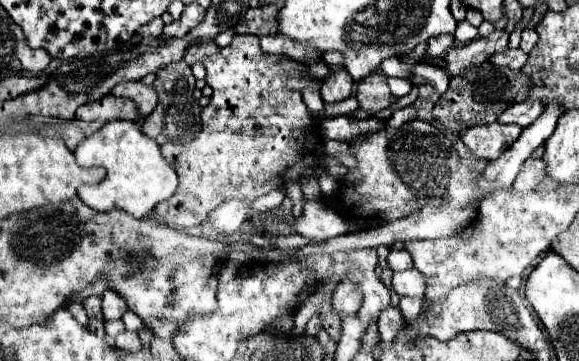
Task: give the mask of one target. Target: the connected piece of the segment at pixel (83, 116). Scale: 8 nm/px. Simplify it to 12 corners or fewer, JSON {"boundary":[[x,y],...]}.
{"boundary":[[116,95],[82,105],[74,119],[86,135],[108,121],[134,119],[136,105]]}

